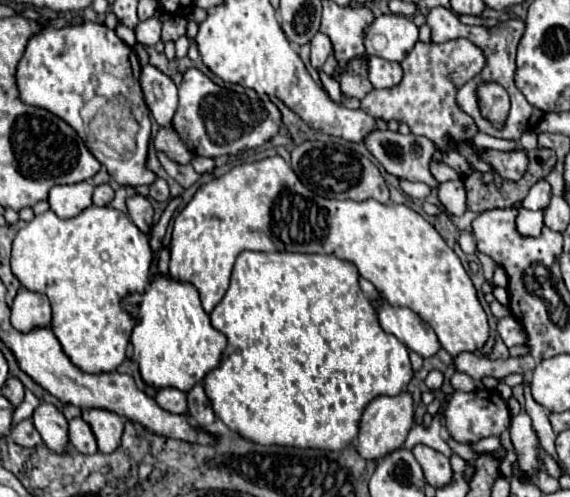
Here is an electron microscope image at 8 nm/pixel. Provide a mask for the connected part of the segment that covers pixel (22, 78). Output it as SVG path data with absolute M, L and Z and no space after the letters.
M40 19L42 31L28 39L22 59L16 67L16 85L20 91L20 101L26 105L42 107L58 117L62 117L78 135L88 139L84 131L84 123L80 117L80 109L86 101L94 95L104 95L108 99L126 97L132 101L134 117L140 123L136 151L128 159L108 159L100 151L92 151L94 157L108 169L110 177L124 187L138 187L138 185L152 185L156 175L146 167L148 161L148 141L150 141L150 111L142 99L140 89L140 61L132 47L128 47L114 29L106 25L84 21L80 25L66 25L62 29L52 27L48 21Z

